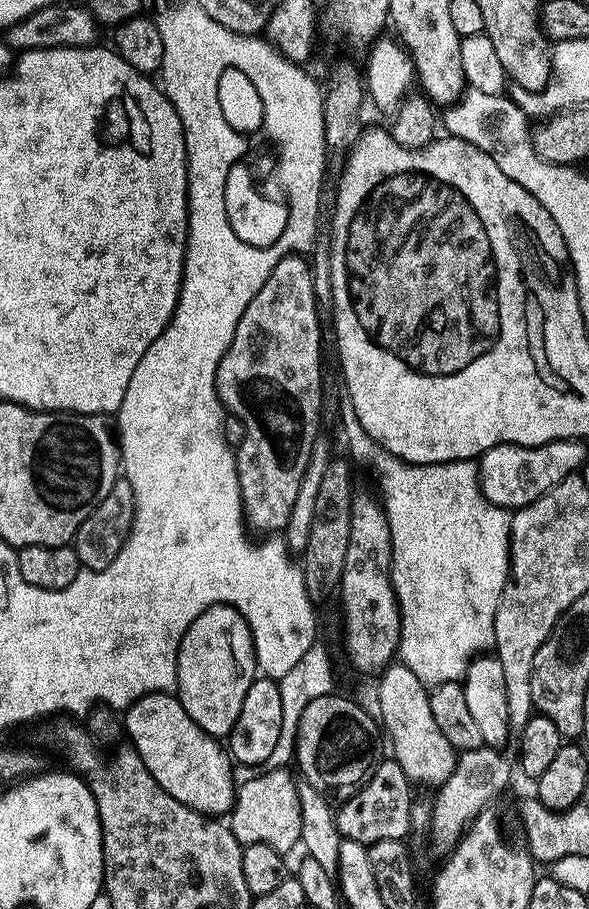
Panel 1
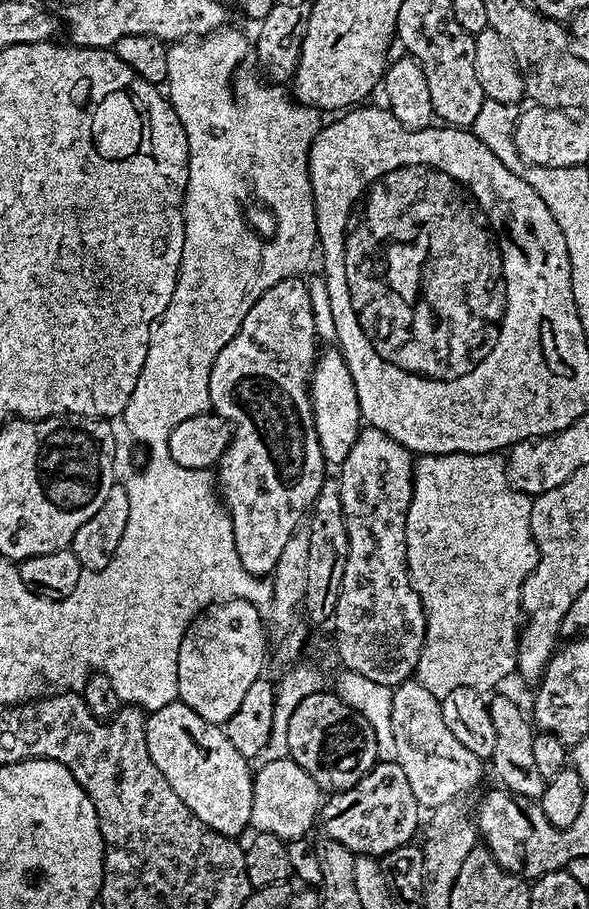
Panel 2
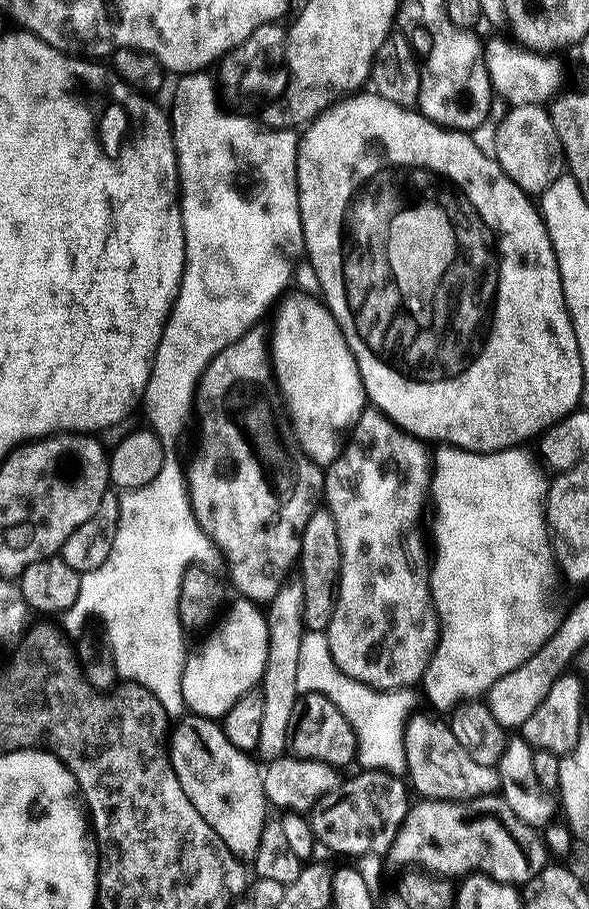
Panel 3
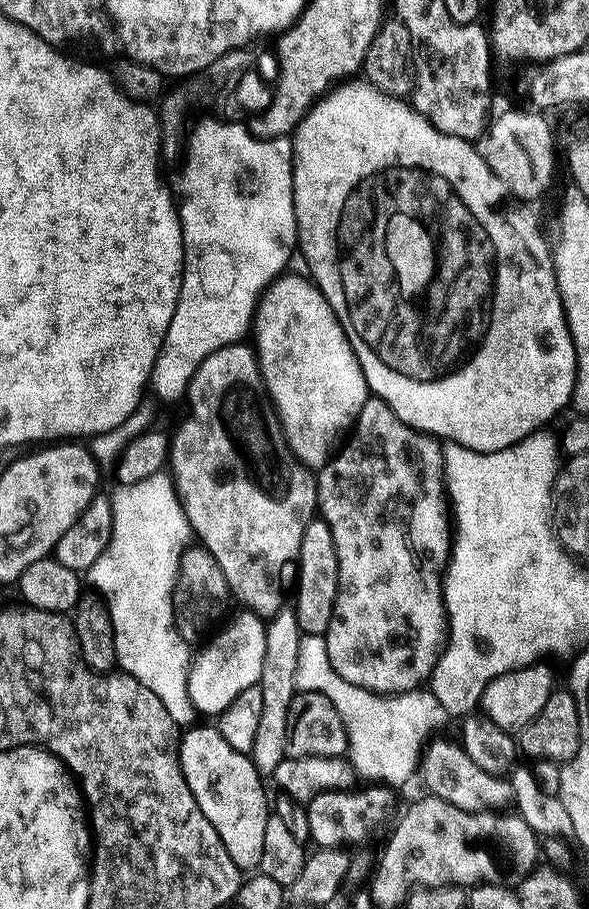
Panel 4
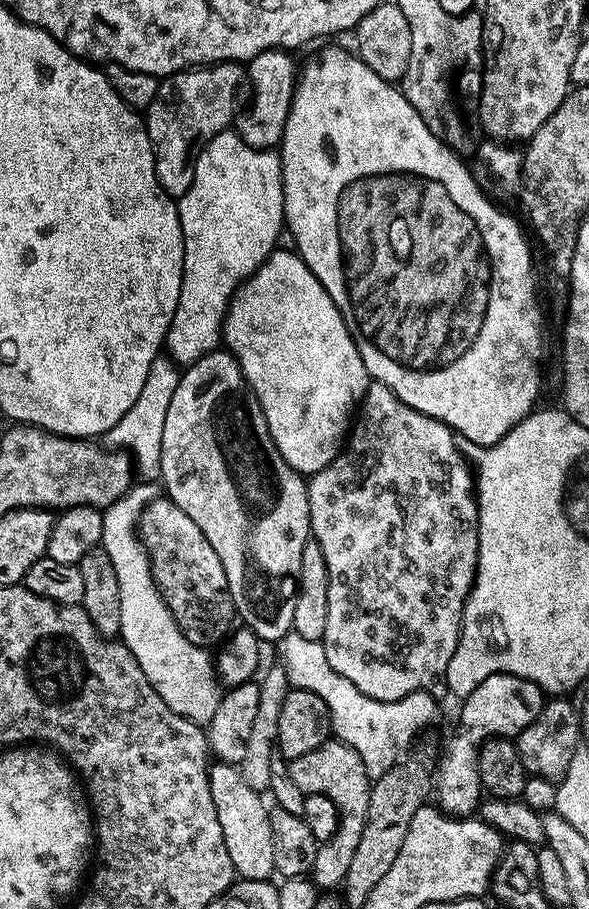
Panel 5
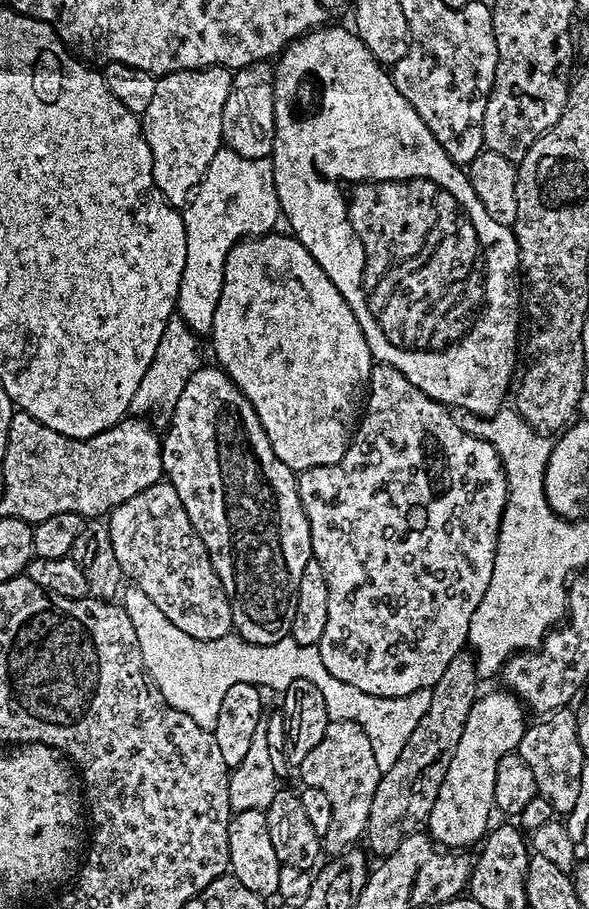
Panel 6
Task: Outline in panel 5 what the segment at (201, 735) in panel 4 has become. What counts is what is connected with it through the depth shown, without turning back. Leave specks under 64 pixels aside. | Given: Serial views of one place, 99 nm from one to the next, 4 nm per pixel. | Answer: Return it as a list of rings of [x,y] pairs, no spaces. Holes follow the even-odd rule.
[[[216,762],[209,767],[210,792],[214,798],[214,806],[218,810],[218,823],[222,825],[222,838],[226,838],[226,854],[230,854],[230,862],[234,866],[236,876],[242,880],[272,880],[274,866],[274,834],[270,834],[269,805],[264,805],[265,797],[254,791],[244,781],[244,773],[235,764]]]

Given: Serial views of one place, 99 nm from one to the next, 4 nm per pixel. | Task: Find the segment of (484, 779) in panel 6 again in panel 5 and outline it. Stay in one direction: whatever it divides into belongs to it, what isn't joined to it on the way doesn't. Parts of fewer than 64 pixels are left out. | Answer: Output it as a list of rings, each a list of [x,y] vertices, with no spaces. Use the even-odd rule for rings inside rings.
[[[494,674],[490,678],[486,678],[486,682],[482,682],[468,696],[463,697],[460,708],[460,729],[452,736],[452,741],[448,744],[448,753],[443,753],[442,763],[438,768],[438,801],[439,807],[447,812],[450,816],[458,816],[468,818],[479,809],[482,803],[482,785],[479,774],[479,754],[480,748],[484,741],[492,737],[515,738],[519,736],[522,729],[530,726],[530,722],[534,722],[534,718],[538,718],[538,714],[544,708],[546,703],[546,694],[534,682],[530,682],[526,678],[518,678],[514,674]]]

